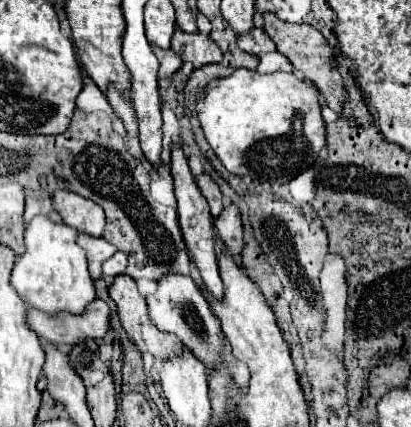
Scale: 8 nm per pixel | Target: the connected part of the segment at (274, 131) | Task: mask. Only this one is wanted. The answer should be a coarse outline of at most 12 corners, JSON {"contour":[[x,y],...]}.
{"contour":[[292,73],[212,79],[196,113],[222,165],[286,183],[326,145]]}

